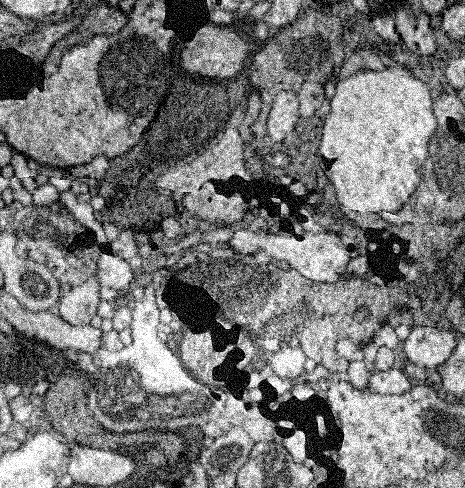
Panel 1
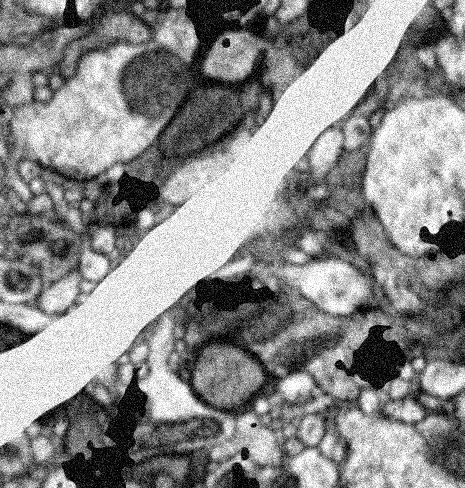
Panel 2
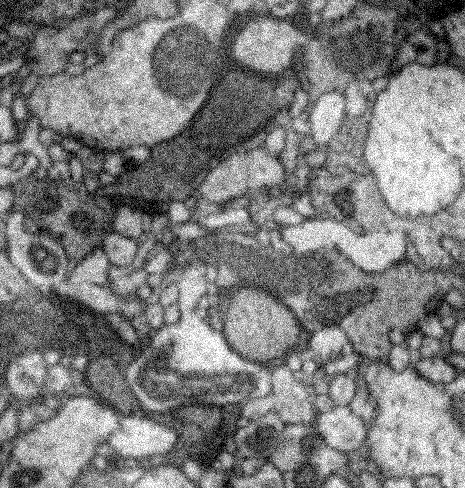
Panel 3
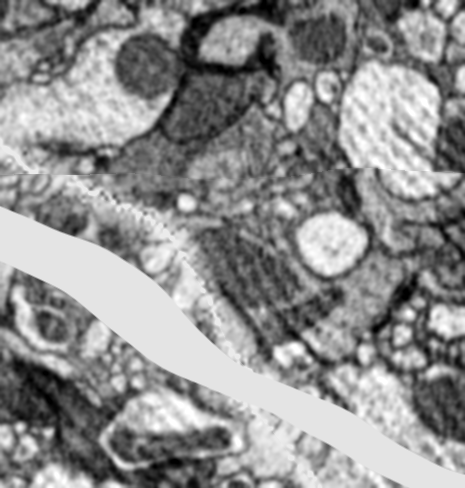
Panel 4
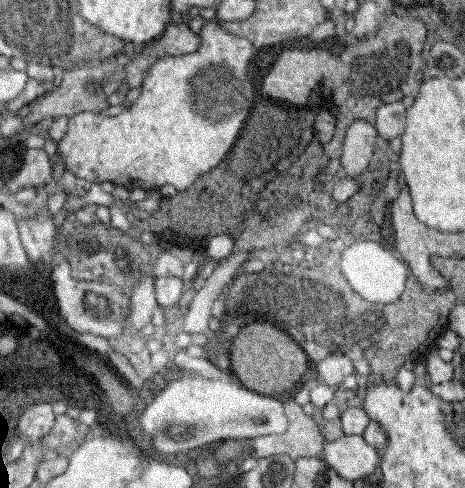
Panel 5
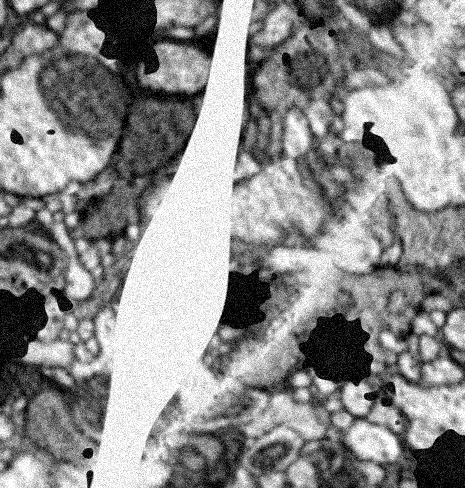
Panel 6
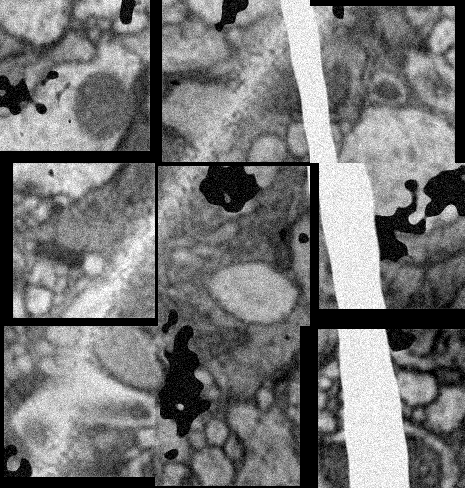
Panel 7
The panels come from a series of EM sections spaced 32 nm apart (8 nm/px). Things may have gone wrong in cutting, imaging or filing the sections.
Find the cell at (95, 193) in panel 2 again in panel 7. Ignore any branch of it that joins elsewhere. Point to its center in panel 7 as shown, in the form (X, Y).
(44, 211)

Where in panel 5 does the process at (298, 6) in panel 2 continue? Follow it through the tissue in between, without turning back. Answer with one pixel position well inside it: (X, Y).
(367, 18)

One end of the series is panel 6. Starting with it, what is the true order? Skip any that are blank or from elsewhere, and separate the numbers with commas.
6, 1, 2, 3, 4, 7, 5

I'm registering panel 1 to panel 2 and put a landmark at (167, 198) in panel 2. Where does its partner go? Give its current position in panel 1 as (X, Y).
(195, 210)

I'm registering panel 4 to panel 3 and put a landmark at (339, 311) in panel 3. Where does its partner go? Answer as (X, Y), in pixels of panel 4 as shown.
(297, 325)

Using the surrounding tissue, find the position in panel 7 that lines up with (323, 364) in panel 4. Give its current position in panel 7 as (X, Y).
(229, 401)

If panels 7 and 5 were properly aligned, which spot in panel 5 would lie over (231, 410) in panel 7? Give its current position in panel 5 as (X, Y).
(370, 396)

